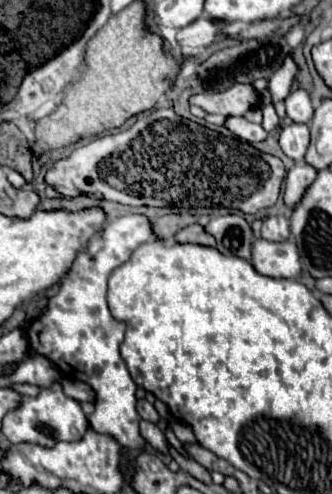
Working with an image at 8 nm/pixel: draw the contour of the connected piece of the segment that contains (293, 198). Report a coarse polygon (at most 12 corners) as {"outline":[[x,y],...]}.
{"outline":[[306,163],[288,171],[284,205],[298,207],[316,171]]}

